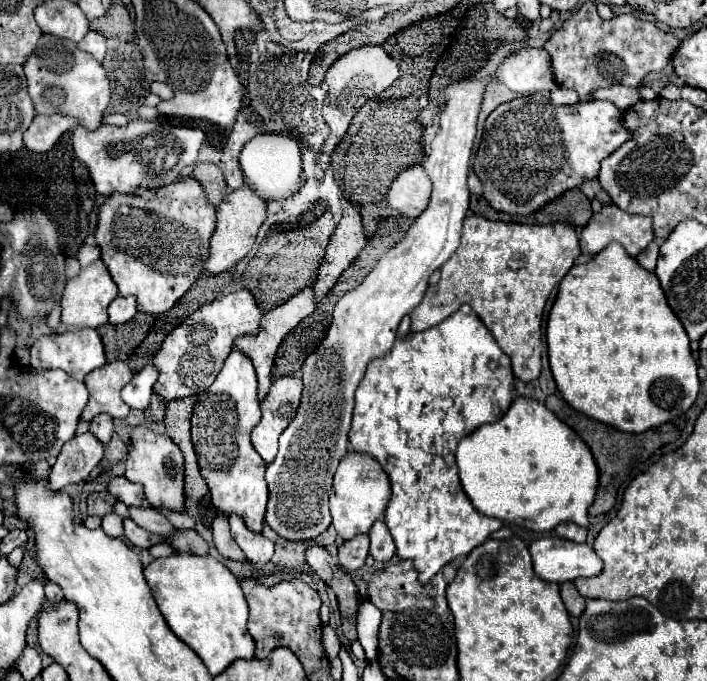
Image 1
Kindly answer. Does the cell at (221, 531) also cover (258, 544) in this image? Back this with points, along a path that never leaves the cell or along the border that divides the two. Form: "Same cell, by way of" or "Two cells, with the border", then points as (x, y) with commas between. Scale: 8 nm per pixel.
Two cells, with the border (228, 517), (232, 537), (234, 538), (234, 541), (236, 541), (237, 546), (240, 547), (240, 549), (246, 554), (246, 557), (248, 558), (248, 564)

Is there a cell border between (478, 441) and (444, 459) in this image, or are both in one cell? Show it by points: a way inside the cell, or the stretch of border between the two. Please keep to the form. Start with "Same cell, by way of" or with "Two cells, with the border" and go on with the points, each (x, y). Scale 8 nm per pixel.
Two cells, with the border (465, 493), (459, 478), (459, 469), (455, 458), (456, 449), (460, 441), (464, 437), (471, 435), (482, 425), (499, 421), (506, 413)

